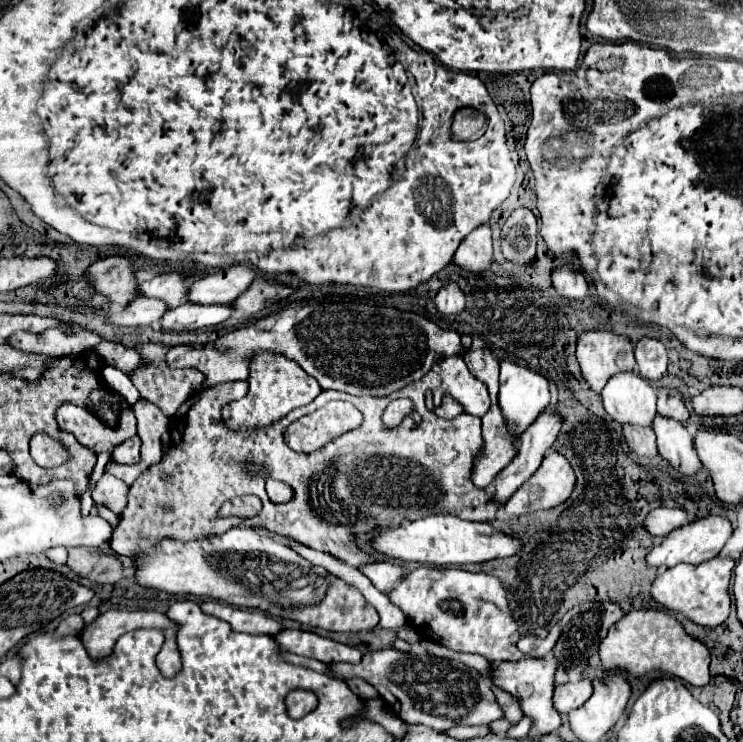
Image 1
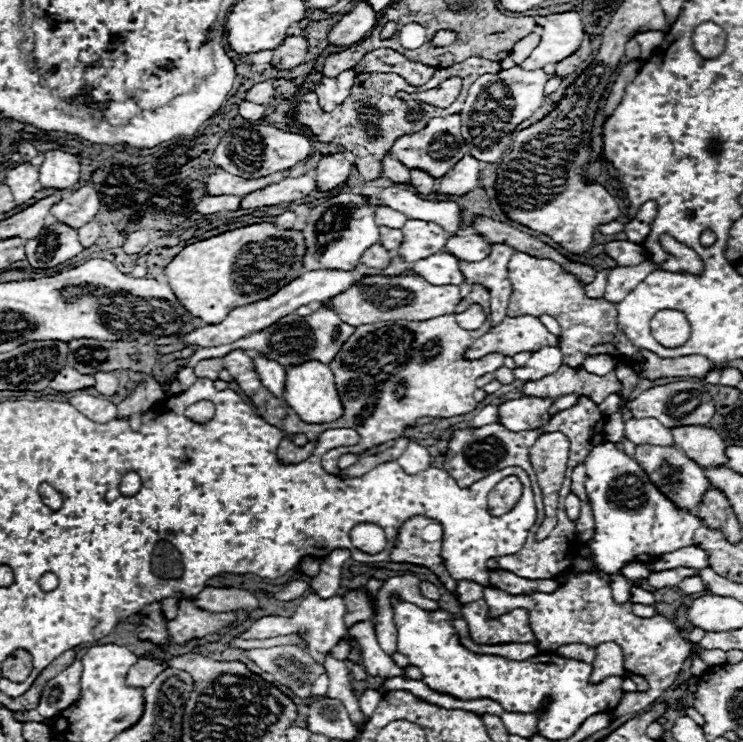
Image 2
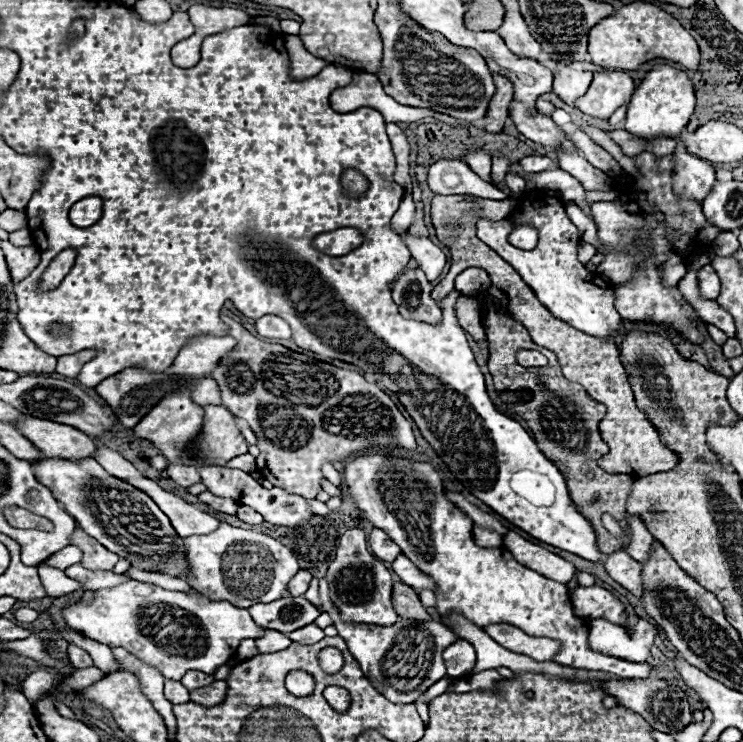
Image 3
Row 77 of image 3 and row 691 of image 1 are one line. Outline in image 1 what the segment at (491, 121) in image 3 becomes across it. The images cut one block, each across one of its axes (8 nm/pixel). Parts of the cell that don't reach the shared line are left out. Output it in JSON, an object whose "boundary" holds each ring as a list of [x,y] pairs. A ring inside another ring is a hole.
{"boundary":[[[492,686],[492,692],[496,696],[496,702],[502,706],[502,712],[504,712],[504,720],[508,720],[512,726],[516,726],[520,720],[522,720],[522,710],[520,710],[520,704],[514,696],[510,696],[508,692]]]}

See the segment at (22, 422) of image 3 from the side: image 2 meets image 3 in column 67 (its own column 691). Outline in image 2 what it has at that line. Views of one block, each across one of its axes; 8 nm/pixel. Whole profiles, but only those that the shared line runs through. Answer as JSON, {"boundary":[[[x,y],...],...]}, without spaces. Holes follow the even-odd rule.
{"boundary":[[[678,426],[670,428],[670,432],[674,436],[676,448],[686,452],[686,456],[690,456],[702,468],[726,464],[726,444],[712,428]]]}

